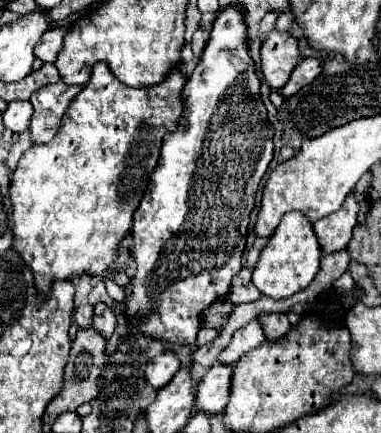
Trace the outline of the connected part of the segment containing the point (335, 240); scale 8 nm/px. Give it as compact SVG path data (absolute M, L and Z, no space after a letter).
M349 194L345 198L345 204L337 212L313 222L313 230L321 242L323 252L335 252L345 248L351 238L351 230L357 224L359 208L361 200L355 194Z

